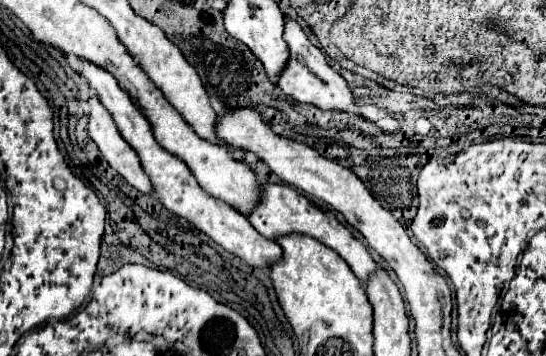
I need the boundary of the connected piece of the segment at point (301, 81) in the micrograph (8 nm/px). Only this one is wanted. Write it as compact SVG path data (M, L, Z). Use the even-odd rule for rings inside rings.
M287 17L285 41L287 41L289 49L291 49L291 61L287 63L287 69L283 71L283 77L279 77L279 89L287 97L291 97L291 99L295 99L299 103L311 103L321 111L345 111L349 115L357 115L357 117L361 117L365 121L375 123L381 129L381 133L387 133L387 135L397 133L401 129L399 121L395 117L391 117L385 109L381 109L377 105L357 105L355 97L353 97L353 91L347 85L347 81L327 63L323 51L317 49L307 39L307 35L299 27L299 23L295 19L289 19L289 17Z

